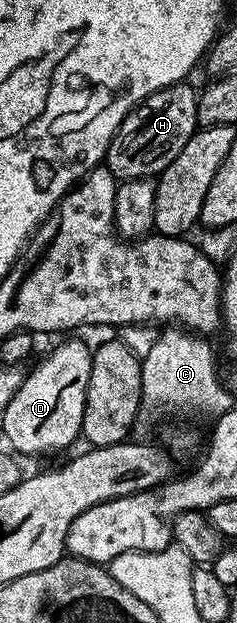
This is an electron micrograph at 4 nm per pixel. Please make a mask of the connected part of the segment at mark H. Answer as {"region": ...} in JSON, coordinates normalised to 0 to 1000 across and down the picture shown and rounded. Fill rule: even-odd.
{"region":[[[768,130],[637,149],[511,196],[435,257],[439,266],[498,291],[658,284],[755,252],[755,239],[772,239],[835,209],[835,148],[810,146],[797,136]]]}

